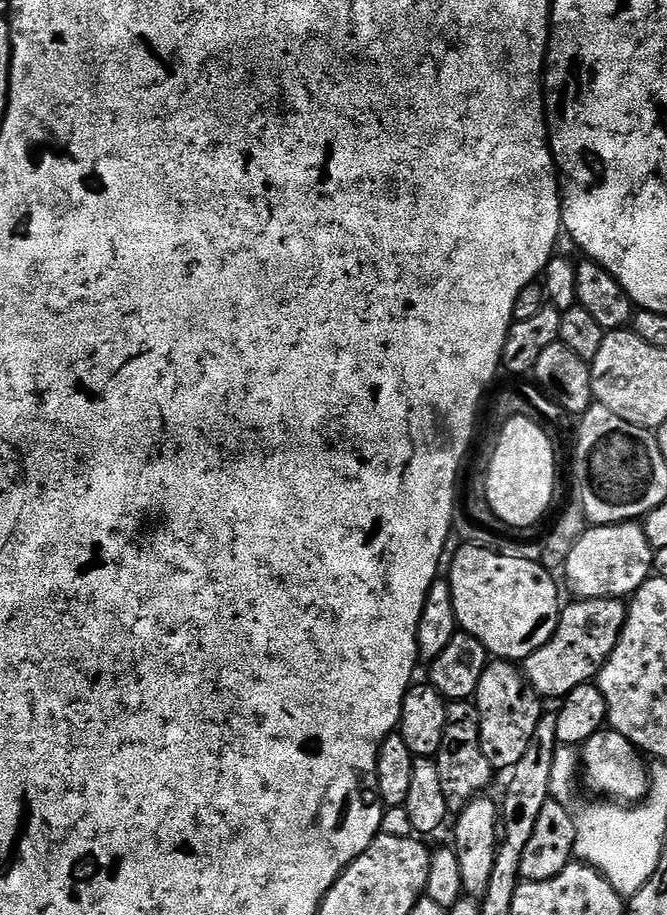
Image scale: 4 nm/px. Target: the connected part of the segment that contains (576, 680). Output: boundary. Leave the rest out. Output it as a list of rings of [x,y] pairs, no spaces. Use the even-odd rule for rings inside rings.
[[[573,599],[571,603],[561,607],[560,621],[550,642],[534,650],[534,654],[522,661],[523,676],[528,686],[545,701],[559,702],[566,694],[570,694],[570,690],[595,681],[602,666],[606,666],[610,654],[614,654],[614,646],[618,646],[618,638],[628,613],[623,599]]]

